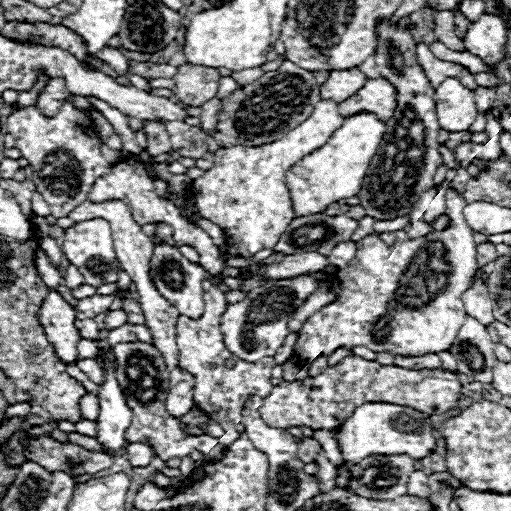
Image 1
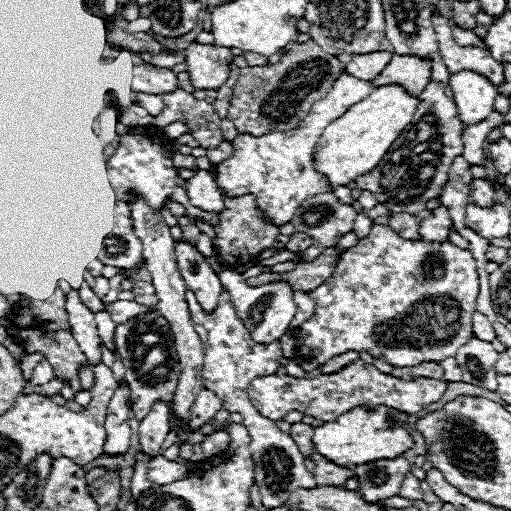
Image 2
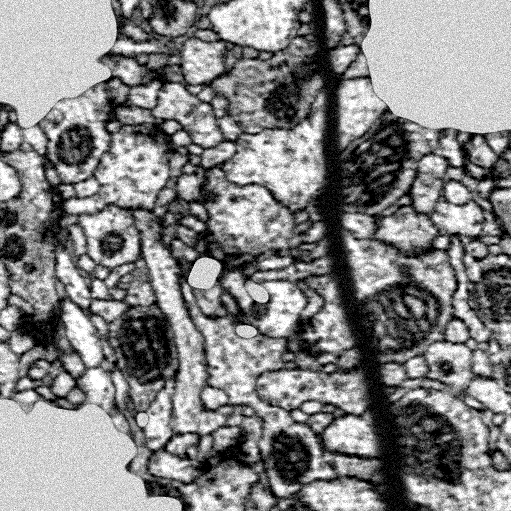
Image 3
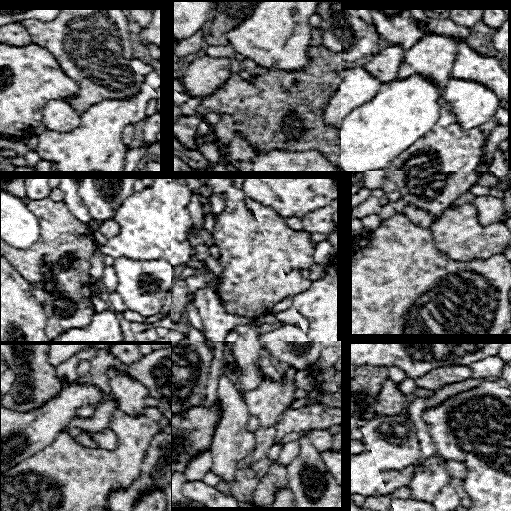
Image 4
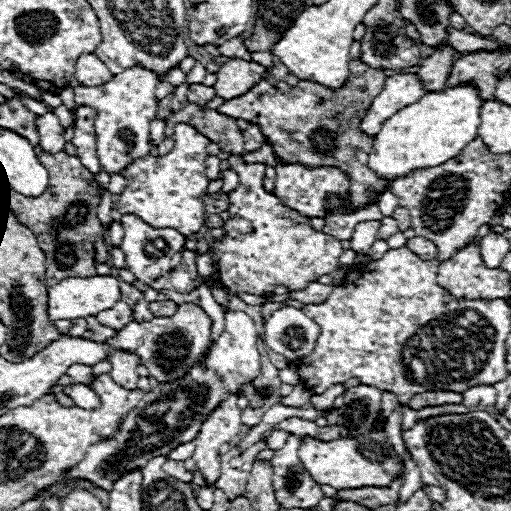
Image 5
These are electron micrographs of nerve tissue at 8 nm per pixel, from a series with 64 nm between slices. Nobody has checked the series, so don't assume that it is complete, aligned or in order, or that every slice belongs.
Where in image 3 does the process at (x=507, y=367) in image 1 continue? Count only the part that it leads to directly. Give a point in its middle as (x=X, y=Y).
(x=488, y=390)

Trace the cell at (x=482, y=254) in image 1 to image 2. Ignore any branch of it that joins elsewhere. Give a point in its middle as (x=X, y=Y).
(x=497, y=255)

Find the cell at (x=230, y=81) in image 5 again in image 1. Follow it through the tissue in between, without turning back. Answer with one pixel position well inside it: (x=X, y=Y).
(x=195, y=86)

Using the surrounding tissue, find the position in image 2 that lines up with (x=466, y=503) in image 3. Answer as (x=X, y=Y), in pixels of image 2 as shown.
(x=505, y=506)

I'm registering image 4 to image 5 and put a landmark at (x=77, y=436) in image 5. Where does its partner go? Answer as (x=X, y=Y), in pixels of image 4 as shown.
(x=93, y=475)

